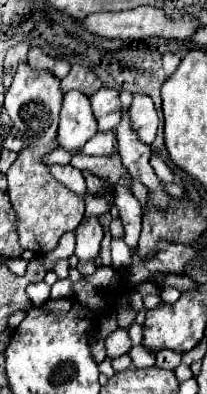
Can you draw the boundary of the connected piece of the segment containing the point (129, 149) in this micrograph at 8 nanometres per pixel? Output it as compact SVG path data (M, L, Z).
M122 107L122 119L116 127L116 135L118 135L118 145L120 145L120 157L122 157L124 167L130 173L130 177L148 187L148 197L158 209L166 209L170 197L160 187L160 181L158 181L156 173L152 171L150 145L144 145L138 139L136 131L132 129L132 123L128 117L128 107Z

